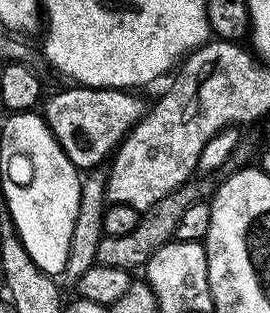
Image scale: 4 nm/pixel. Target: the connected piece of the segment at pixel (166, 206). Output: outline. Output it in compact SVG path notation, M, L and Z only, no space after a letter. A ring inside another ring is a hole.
M200 177L187 181L180 188L170 192L164 199L160 199L158 204L147 210L139 218L136 227L126 235L104 235L97 245L95 260L101 265L120 267L131 271L137 270L136 267L138 269L143 268L160 246L166 245L167 242L175 238L176 223L180 223L180 218L184 215L187 207L198 201L207 200L213 194L214 183Z

